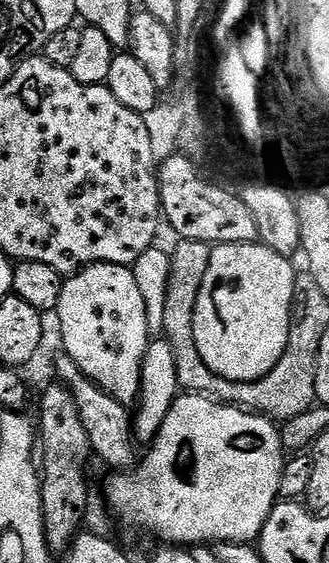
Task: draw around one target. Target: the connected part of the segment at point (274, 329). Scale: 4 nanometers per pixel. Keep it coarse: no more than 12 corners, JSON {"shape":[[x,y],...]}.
{"shape":[[260,241],[213,247],[191,327],[211,372],[267,376],[299,274]]}

